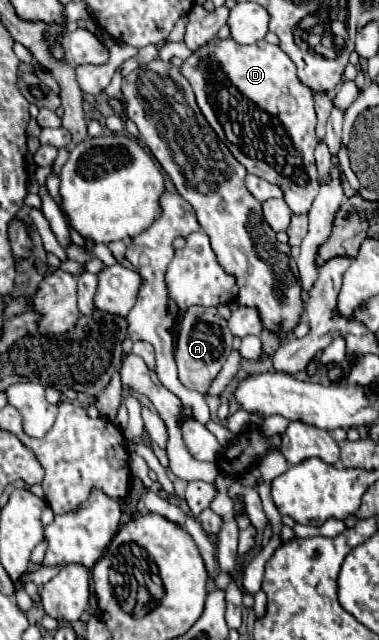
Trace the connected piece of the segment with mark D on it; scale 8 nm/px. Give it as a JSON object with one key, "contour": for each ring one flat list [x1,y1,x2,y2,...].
{"contour":[[231,37,211,39,207,45,199,47,189,59,183,61,181,73,191,83,197,105,205,115,207,123,227,145,233,157,247,169,247,173,259,175,261,179,279,185,289,209,293,213,307,213,319,189,313,157,313,149,317,145,313,93,305,83,299,83,297,69,293,61,281,51,281,47,267,41,239,45]]}

